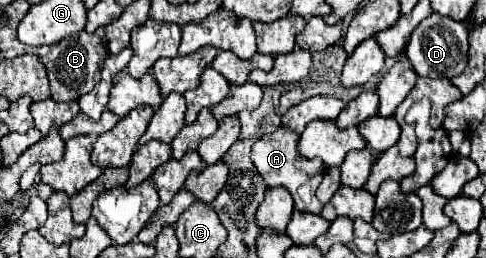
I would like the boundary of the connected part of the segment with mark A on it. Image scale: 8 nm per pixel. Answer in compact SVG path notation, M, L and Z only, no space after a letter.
M282 125L274 133L260 137L260 141L256 141L252 145L250 159L256 165L256 171L262 175L262 179L266 181L268 187L286 187L292 193L294 207L298 211L320 213L324 205L316 199L316 189L322 181L324 163L320 163L320 159L304 159L298 151L298 139L300 139L298 133L292 133L292 129Z

